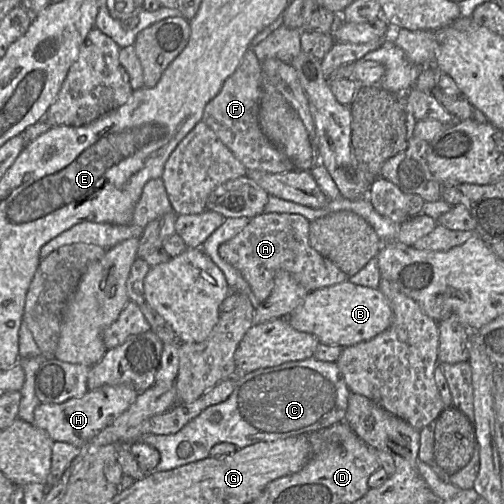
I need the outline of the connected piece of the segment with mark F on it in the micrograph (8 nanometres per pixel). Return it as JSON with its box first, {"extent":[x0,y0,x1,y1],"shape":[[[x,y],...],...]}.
{"extent":[203,49,294,173],"shape":[[[248,49],[235,72],[223,83],[219,93],[203,110],[204,122],[247,169],[267,173],[284,173],[294,170],[286,155],[263,134],[258,121],[263,73],[252,49]]]}

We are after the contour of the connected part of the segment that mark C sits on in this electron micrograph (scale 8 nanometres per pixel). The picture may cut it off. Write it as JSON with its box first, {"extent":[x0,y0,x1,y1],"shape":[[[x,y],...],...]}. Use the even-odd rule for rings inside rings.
{"extent":[139,358,351,471],"shape":[[[316,358],[291,361],[278,366],[257,369],[247,374],[238,374],[235,380],[234,390],[225,401],[207,407],[177,433],[148,434],[139,440],[159,451],[160,461],[154,471],[167,471],[205,459],[209,456],[210,449],[221,442],[232,443],[238,449],[242,449],[257,442],[275,441],[303,433],[312,433],[345,420],[351,392],[336,362],[325,362]]]}

